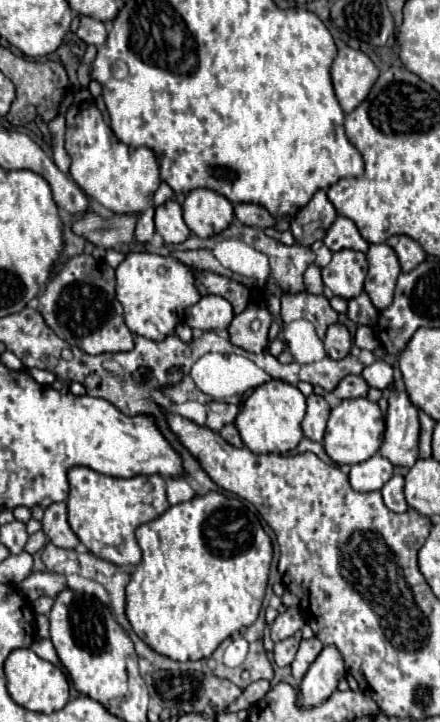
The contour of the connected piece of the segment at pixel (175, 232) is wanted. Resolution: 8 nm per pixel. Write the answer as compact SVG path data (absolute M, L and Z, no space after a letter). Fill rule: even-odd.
M176 200L156 208L156 232L164 238L166 244L180 244L190 236L190 230L182 218L182 206Z

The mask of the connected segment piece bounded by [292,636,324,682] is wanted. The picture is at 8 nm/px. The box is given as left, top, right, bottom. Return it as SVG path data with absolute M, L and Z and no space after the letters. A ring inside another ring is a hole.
M316 636L310 638L310 640L302 640L302 642L300 642L298 654L296 654L294 662L292 662L292 674L294 674L296 682L298 682L298 670L300 670L300 680L302 680L304 674L308 672L310 664L316 660L316 656L320 654L322 648L324 648L324 644L322 644Z

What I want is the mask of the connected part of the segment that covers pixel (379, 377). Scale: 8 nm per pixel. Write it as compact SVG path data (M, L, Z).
M376 360L374 364L366 366L362 370L362 378L368 382L370 388L378 388L378 390L386 390L396 382L394 368L384 360Z

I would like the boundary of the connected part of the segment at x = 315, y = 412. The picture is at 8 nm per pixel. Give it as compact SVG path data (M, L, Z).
M316 394L308 396L306 404L308 404L308 408L306 408L306 416L302 420L304 436L314 442L322 442L322 436L326 432L326 422L330 416L330 406L322 396L316 396Z

